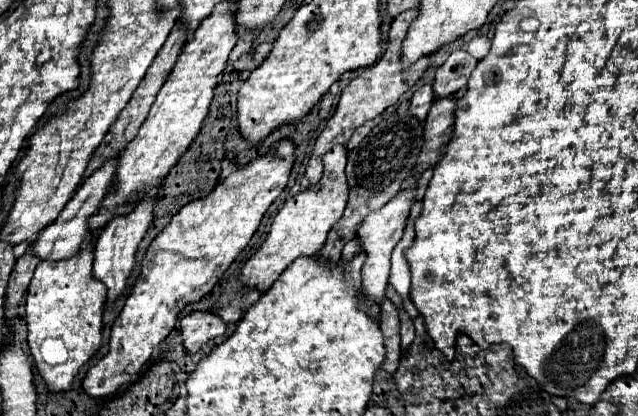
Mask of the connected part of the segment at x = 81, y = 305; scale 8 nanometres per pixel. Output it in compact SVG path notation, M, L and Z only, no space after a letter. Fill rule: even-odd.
M84 242L80 252L70 260L40 262L28 286L28 348L46 390L52 394L66 392L82 364L86 364L102 344L100 330L106 288L98 280L92 280L92 252L94 242Z

